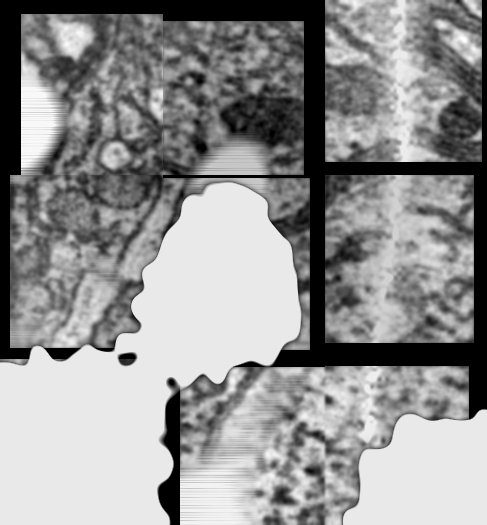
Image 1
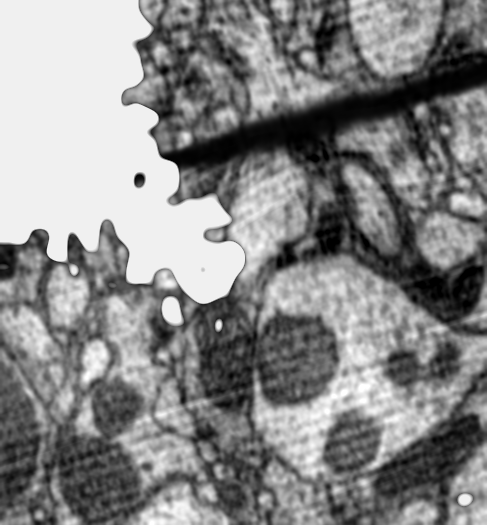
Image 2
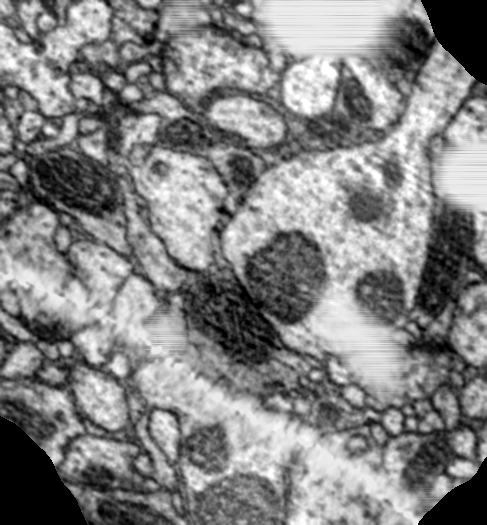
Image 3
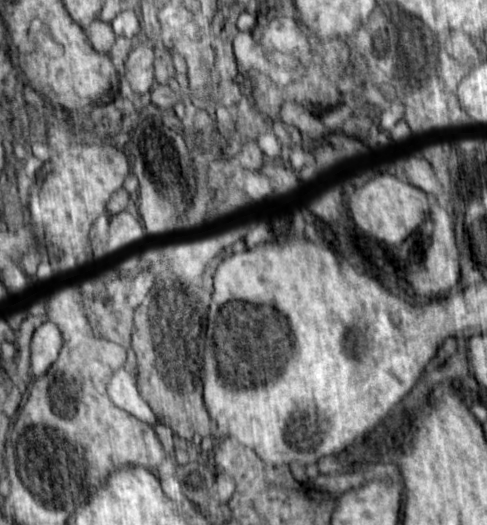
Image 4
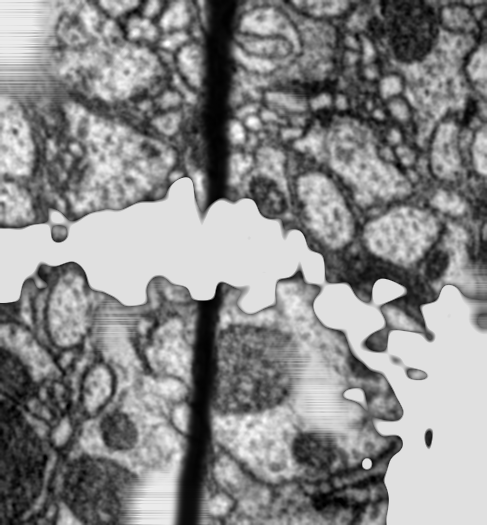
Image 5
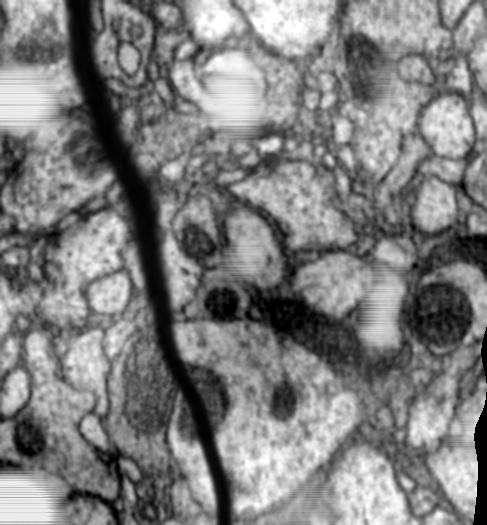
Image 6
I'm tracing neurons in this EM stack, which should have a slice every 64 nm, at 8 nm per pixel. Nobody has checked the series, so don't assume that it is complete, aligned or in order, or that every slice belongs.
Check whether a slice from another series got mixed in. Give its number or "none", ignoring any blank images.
1

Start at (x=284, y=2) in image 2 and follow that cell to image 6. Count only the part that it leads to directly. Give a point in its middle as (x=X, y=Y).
(x=167, y=14)

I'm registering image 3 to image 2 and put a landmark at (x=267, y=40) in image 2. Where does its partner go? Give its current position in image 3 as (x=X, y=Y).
(x=10, y=40)

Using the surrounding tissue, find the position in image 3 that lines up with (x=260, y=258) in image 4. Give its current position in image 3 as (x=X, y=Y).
(x=247, y=211)

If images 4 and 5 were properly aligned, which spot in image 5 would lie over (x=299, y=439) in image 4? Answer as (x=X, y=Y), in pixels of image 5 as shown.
(x=310, y=455)

